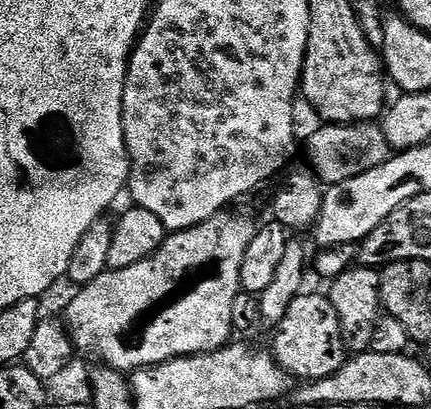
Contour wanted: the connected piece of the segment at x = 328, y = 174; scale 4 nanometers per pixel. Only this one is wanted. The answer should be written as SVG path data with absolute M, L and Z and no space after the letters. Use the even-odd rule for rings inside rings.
M323 124L306 141L306 157L310 160L313 176L323 186L344 183L344 179L352 179L356 175L364 175L364 171L372 171L372 167L380 167L389 161L392 150L384 135L381 124L364 125L327 125Z

